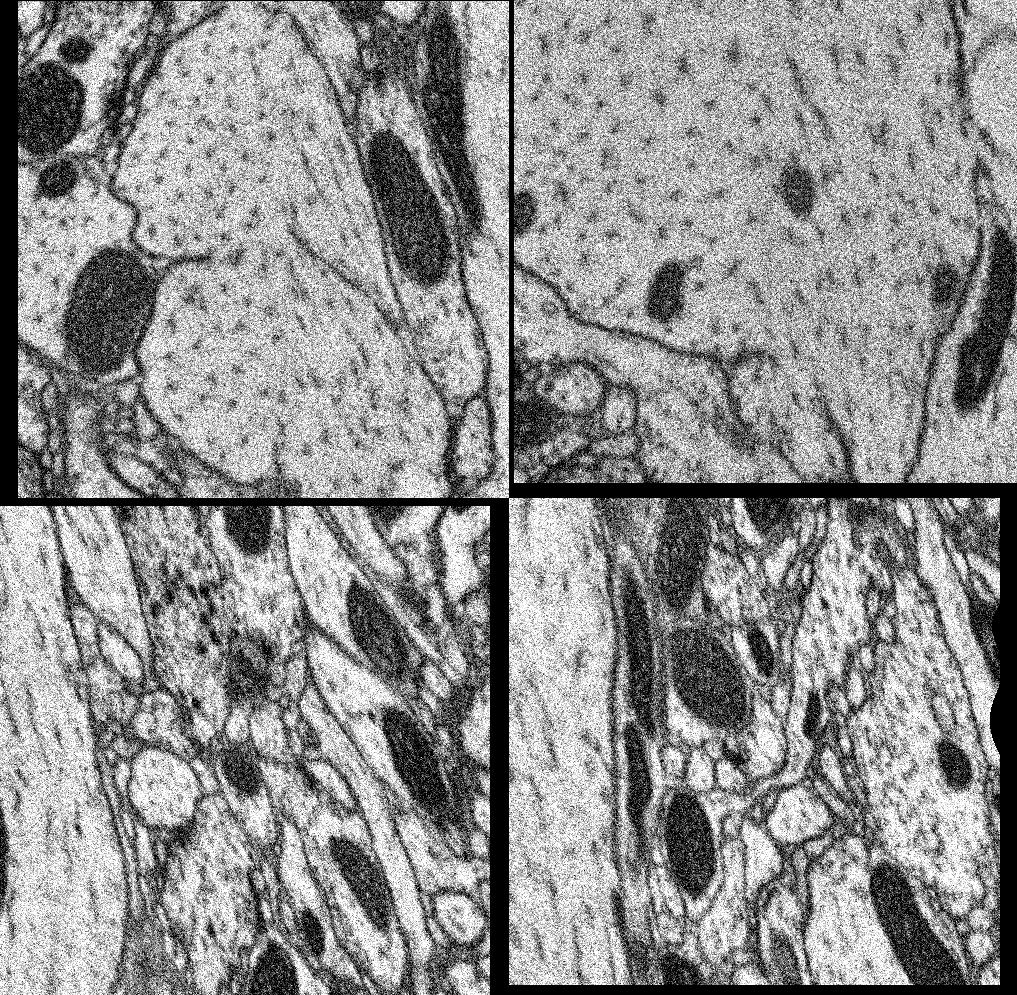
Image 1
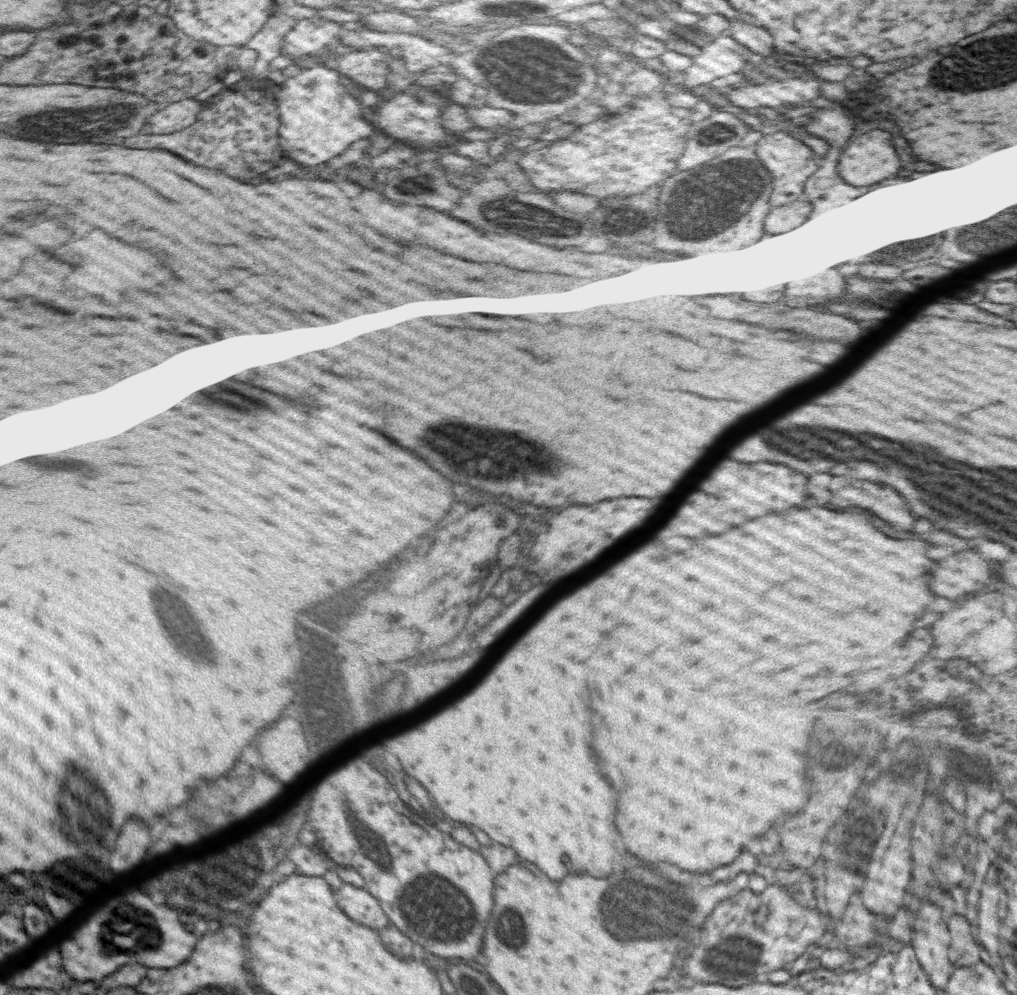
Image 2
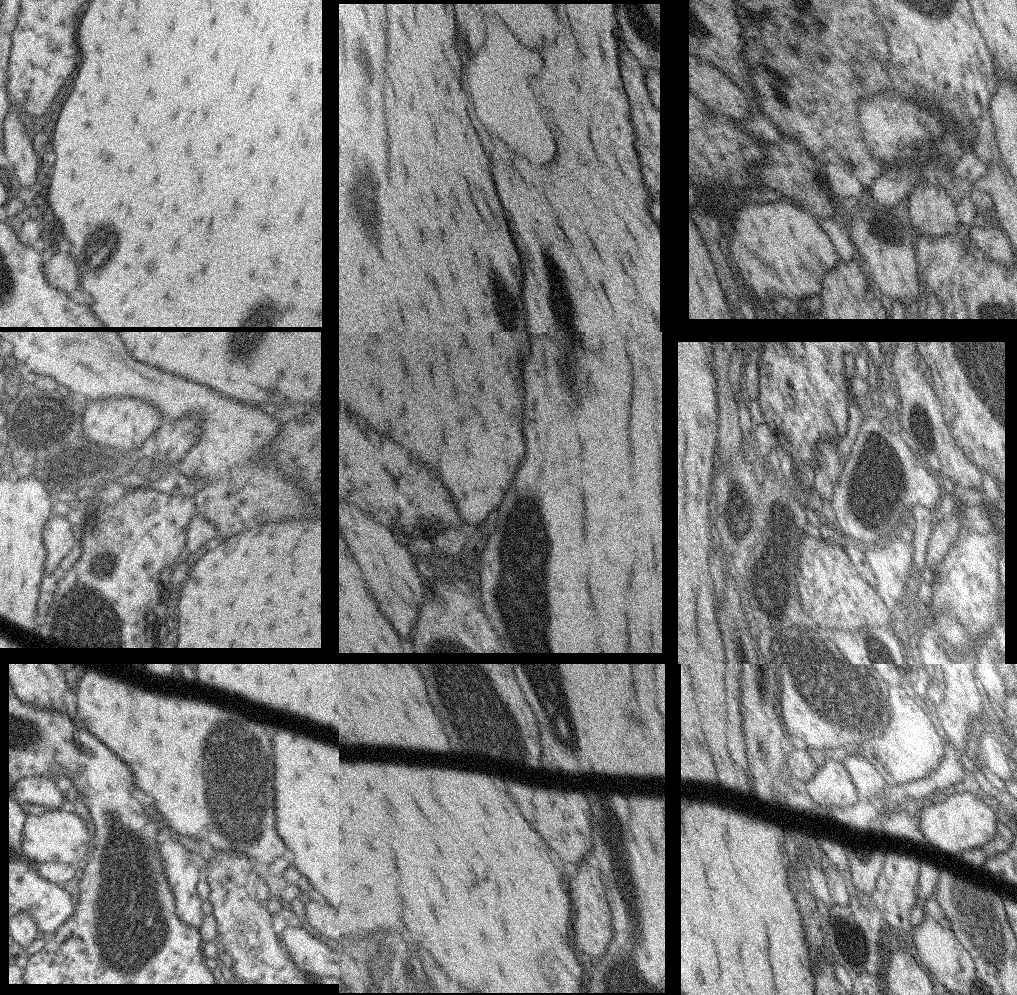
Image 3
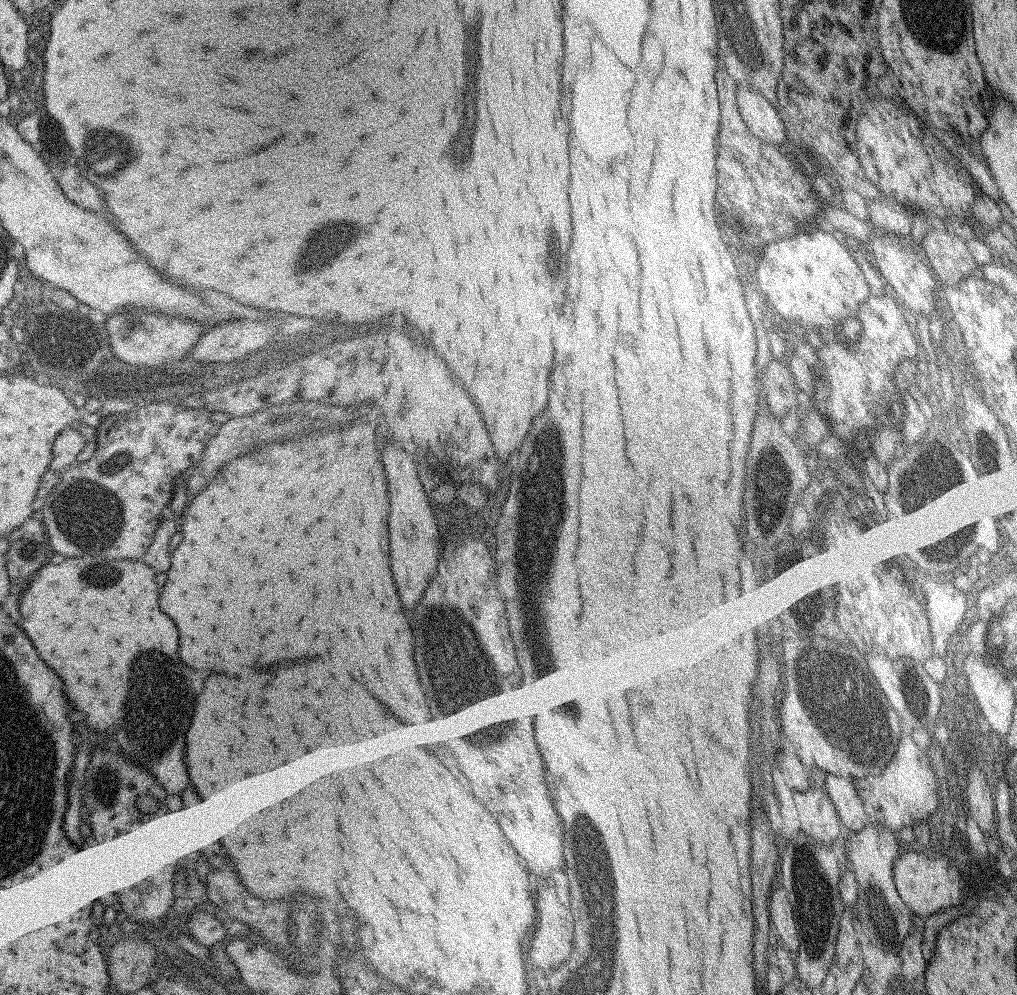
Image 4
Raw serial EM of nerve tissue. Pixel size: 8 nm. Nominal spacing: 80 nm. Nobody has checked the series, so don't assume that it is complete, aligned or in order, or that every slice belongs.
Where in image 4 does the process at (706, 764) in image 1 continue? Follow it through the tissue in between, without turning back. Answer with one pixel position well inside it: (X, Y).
(819, 819)

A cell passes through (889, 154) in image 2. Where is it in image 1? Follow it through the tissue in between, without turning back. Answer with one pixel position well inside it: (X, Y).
(798, 814)

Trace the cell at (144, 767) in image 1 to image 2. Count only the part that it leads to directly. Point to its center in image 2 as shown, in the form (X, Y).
(317, 114)

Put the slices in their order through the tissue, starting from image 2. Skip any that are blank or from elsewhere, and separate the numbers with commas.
2, 4, 3, 1

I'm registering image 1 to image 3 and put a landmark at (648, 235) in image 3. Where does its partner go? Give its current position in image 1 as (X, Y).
(91, 769)

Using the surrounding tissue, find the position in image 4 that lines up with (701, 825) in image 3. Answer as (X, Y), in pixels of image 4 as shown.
(662, 865)

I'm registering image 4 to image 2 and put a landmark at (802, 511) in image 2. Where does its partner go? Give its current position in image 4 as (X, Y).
(526, 863)

